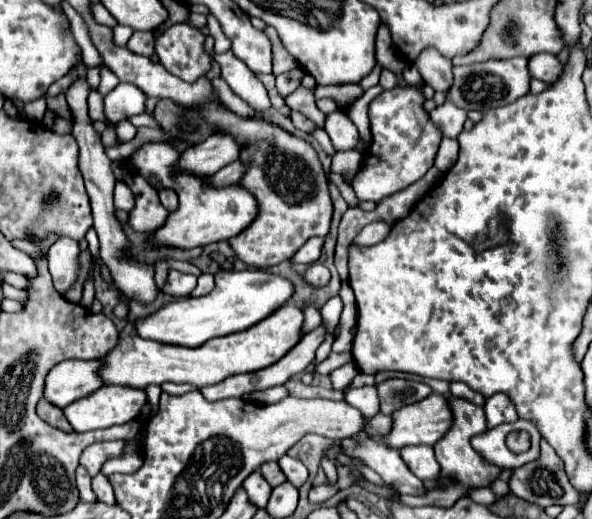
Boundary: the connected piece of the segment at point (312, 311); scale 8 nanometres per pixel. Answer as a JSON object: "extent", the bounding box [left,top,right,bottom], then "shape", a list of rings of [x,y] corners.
{"extent":[301,307,321,335],"shape":[[[305,307],[303,315],[305,315],[305,321],[303,321],[301,331],[303,331],[303,335],[305,335],[307,331],[319,327],[319,323],[321,323],[321,313],[319,313],[315,307]]]}

